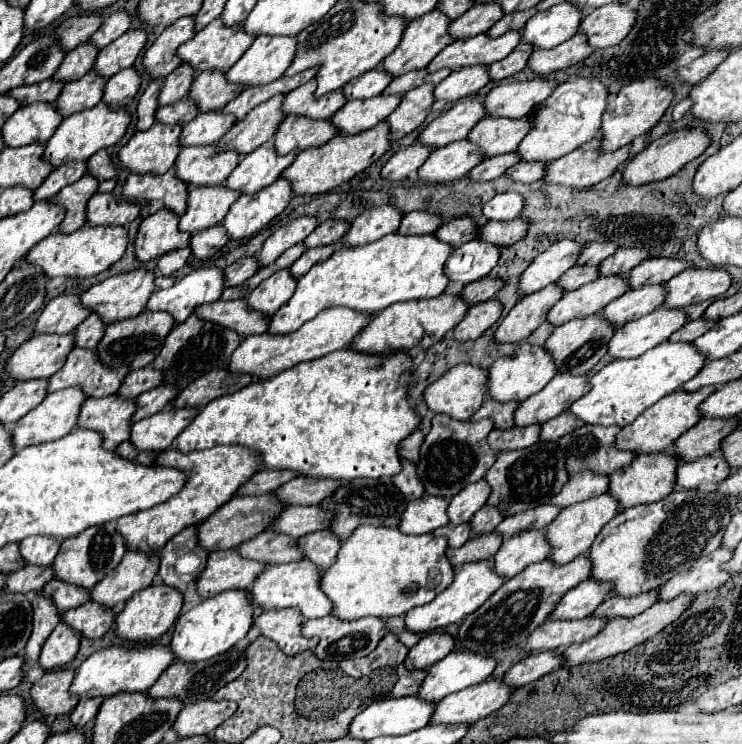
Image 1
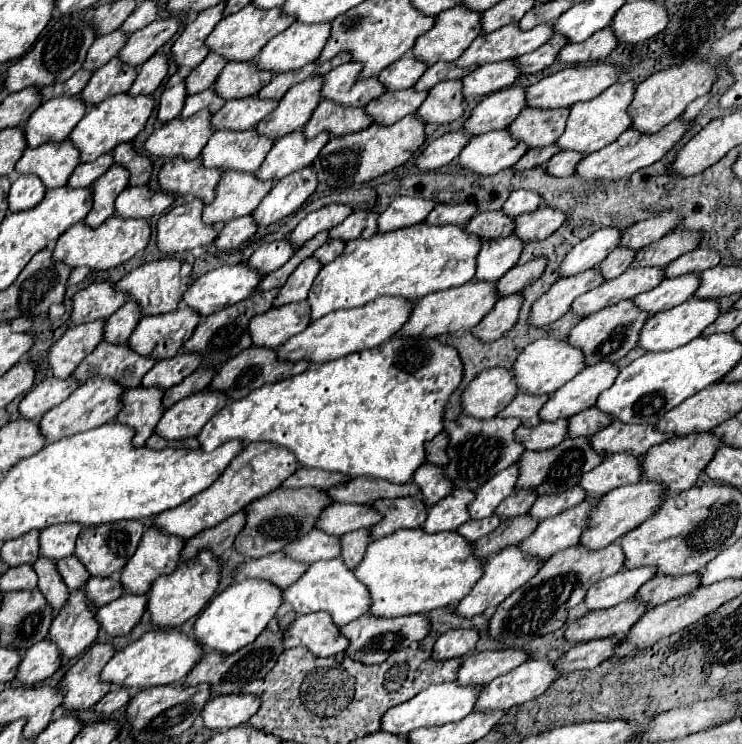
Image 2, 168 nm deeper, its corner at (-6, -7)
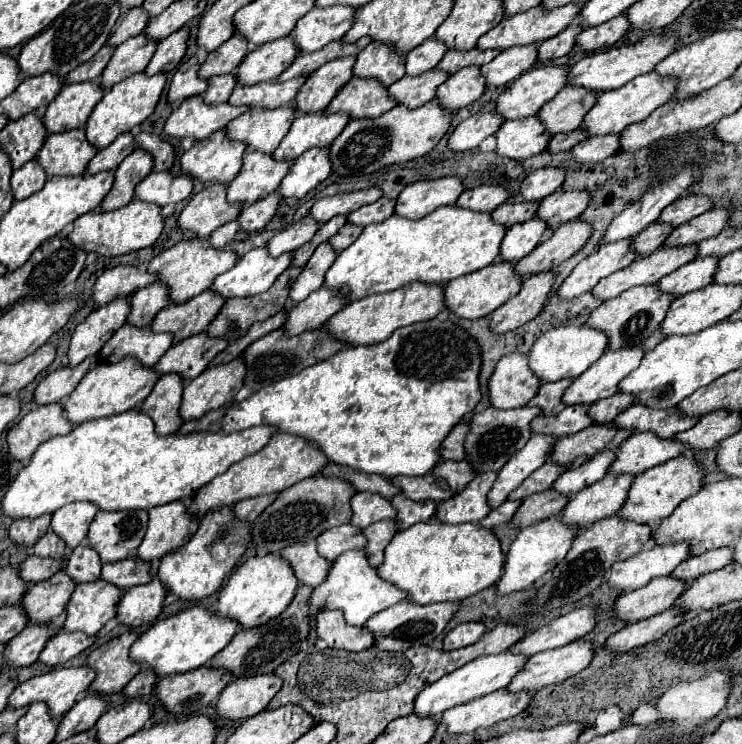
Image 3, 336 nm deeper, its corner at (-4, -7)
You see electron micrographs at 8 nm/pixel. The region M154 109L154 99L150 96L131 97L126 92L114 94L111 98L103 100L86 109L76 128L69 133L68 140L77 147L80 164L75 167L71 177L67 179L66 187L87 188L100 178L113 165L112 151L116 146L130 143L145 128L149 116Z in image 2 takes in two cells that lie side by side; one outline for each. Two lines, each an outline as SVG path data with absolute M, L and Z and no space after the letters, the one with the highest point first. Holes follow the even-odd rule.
M126 92L114 94L86 109L76 128L69 133L68 140L77 147L80 164L87 164L102 154L112 153L119 144L130 143L145 128L154 109L154 99L150 96L131 97Z
M112 153L102 154L93 162L79 164L67 179L66 187L72 189L91 187L91 184L103 176L112 165Z

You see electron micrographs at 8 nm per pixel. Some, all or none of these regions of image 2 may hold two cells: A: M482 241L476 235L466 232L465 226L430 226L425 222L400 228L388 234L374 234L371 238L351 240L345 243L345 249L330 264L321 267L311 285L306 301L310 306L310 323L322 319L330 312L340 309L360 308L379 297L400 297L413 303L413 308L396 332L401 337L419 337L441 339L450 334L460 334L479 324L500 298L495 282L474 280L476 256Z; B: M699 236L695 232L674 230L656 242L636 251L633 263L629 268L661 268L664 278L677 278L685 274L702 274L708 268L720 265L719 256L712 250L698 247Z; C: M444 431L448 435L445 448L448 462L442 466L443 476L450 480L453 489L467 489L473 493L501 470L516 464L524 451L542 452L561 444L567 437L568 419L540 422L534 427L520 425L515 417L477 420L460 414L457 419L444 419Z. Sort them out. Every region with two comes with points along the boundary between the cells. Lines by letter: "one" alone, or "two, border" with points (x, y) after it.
A: two, border (473, 279), (461, 286), (433, 291), (413, 303)
B: two, border (698, 247), (679, 255), (664, 269)
C: two, border (519, 424), (513, 431), (513, 436), (525, 450)

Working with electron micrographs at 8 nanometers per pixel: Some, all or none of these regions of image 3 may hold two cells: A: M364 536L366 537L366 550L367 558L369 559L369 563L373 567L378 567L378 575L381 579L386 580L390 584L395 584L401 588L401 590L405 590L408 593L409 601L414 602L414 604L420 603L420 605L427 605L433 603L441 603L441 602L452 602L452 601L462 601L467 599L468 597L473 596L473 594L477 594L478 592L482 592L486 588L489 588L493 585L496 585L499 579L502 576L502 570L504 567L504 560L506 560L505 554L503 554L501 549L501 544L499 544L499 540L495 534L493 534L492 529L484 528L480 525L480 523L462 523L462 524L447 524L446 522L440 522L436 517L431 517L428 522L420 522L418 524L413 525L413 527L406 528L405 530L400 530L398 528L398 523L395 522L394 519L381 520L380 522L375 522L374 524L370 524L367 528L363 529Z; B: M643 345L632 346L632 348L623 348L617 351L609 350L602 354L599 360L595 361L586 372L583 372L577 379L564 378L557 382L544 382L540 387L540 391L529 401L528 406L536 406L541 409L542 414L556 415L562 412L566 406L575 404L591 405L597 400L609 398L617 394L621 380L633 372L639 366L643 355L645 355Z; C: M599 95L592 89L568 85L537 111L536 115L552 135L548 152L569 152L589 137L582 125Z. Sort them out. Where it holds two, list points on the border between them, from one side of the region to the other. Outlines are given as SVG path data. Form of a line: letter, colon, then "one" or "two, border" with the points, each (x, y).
A: two, border (400, 530), (384, 547), (383, 559), (377, 566)
B: two, border (574, 379), (566, 388), (561, 398), (566, 405)
C: two, border (581, 127), (566, 131), (552, 135)

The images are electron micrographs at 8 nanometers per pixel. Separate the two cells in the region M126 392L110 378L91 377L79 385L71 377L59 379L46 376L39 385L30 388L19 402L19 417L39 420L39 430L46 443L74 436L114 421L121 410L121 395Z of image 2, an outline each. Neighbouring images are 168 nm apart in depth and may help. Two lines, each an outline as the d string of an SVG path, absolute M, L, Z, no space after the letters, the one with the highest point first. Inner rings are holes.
M46 376L39 385L30 388L19 402L19 417L27 420L39 420L51 408L61 404L71 396L79 386L71 377L59 379Z
M91 377L79 385L61 404L51 408L39 419L39 430L46 443L74 436L98 428L102 424L114 421L121 410L121 395L126 392L120 384L110 378Z

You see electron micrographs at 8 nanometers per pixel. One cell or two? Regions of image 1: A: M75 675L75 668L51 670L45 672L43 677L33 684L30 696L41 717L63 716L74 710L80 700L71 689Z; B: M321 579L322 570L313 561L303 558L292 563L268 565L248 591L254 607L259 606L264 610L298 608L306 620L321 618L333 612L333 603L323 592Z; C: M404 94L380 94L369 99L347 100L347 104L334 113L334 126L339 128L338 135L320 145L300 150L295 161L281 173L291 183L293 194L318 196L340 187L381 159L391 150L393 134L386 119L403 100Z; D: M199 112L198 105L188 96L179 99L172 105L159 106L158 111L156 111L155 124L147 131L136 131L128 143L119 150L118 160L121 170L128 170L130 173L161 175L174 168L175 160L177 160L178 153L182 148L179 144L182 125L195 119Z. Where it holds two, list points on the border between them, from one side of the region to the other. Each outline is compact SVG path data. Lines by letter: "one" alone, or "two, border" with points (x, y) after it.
A: one
B: one
C: two, border (385, 121), (381, 120), (374, 126), (356, 133), (340, 132)
D: two, border (156, 122), (164, 124), (178, 123), (181, 126)

